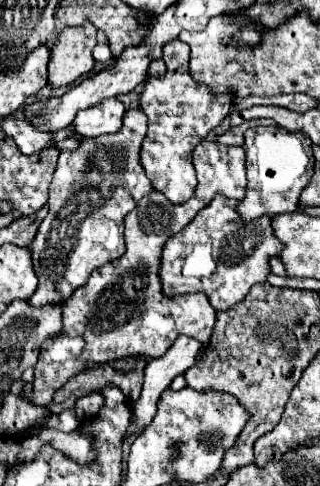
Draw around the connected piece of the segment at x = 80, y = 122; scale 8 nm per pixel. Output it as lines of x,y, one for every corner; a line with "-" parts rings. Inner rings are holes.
109,99
101,103
101,107
79,111
73,121
73,129
77,131
77,135
85,139
117,133
123,125
123,115
125,115
123,103
119,99

